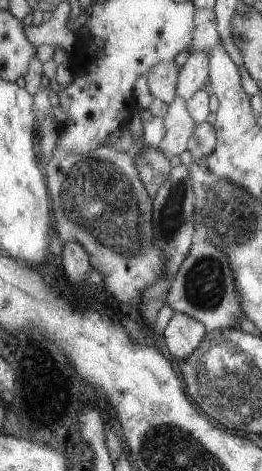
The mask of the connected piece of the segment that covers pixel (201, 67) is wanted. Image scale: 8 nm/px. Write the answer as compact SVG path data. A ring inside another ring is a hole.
M194 50L188 52L185 64L179 68L176 79L175 95L182 99L190 99L198 90L202 90L202 85L206 83L208 77L208 53L206 50Z

